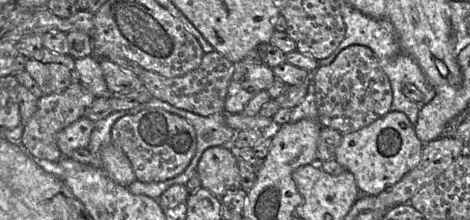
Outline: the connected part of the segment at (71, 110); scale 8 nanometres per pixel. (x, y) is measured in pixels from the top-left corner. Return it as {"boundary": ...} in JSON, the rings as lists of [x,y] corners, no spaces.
{"boundary":[[[80,82],[70,85],[61,93],[43,95],[38,99],[35,113],[24,125],[23,133],[17,140],[21,141],[33,157],[58,163],[63,156],[57,146],[58,134],[84,117],[86,110],[95,99],[96,97]]]}

